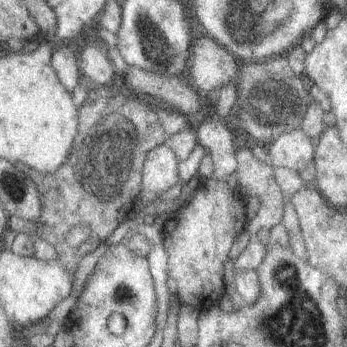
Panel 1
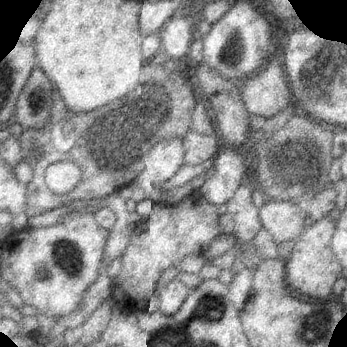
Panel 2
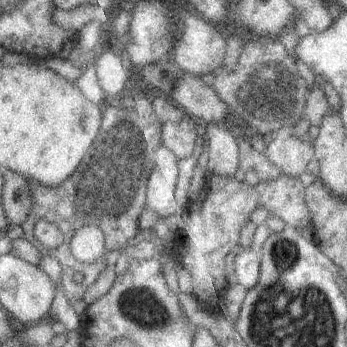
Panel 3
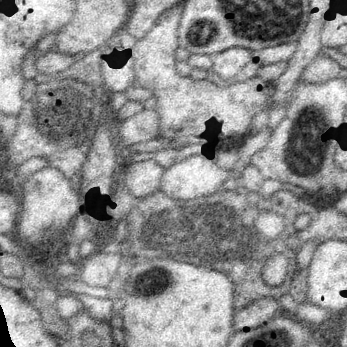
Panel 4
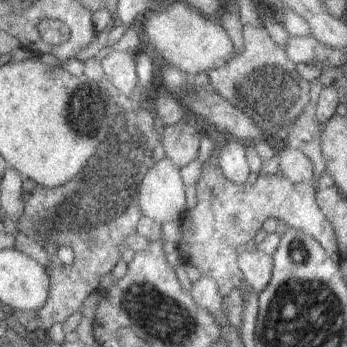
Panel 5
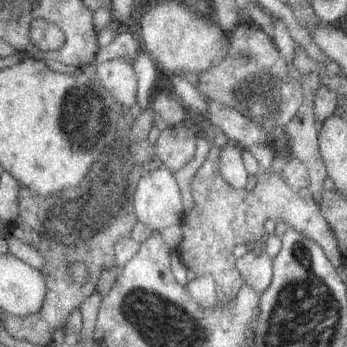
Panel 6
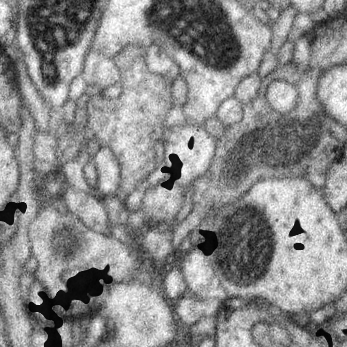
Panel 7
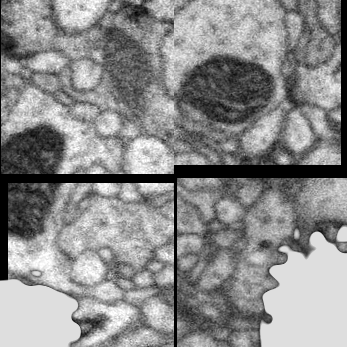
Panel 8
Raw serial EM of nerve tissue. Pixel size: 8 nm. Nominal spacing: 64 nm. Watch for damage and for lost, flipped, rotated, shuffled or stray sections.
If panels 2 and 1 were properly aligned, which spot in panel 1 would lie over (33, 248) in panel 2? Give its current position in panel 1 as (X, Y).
(98, 311)

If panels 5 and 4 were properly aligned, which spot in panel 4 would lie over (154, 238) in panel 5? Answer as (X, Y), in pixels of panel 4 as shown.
(240, 166)

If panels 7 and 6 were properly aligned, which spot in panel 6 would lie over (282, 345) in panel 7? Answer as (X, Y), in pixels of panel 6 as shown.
(31, 28)

